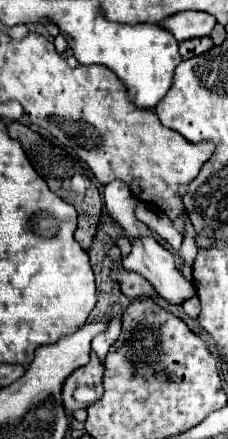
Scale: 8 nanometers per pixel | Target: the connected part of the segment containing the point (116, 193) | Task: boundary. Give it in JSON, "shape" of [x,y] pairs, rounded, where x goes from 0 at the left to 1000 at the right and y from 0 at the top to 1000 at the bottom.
{"shape":[[[504,408],[504,412],[469,417],[452,426],[452,458],[461,458],[461,472],[469,472],[478,490],[496,494],[496,503],[522,508],[548,522],[548,531],[610,535],[618,517],[592,508],[592,476],[610,467],[610,458],[539,412]]]}

